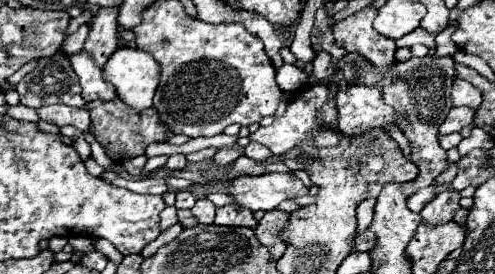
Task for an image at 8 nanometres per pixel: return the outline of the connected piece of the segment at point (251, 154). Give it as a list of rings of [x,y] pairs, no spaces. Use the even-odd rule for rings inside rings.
[[[251,141],[251,143],[243,149],[243,153],[245,153],[249,159],[253,159],[253,161],[265,161],[265,159],[269,159],[269,155],[273,155],[269,149],[265,149],[261,143],[255,143],[255,141]]]

